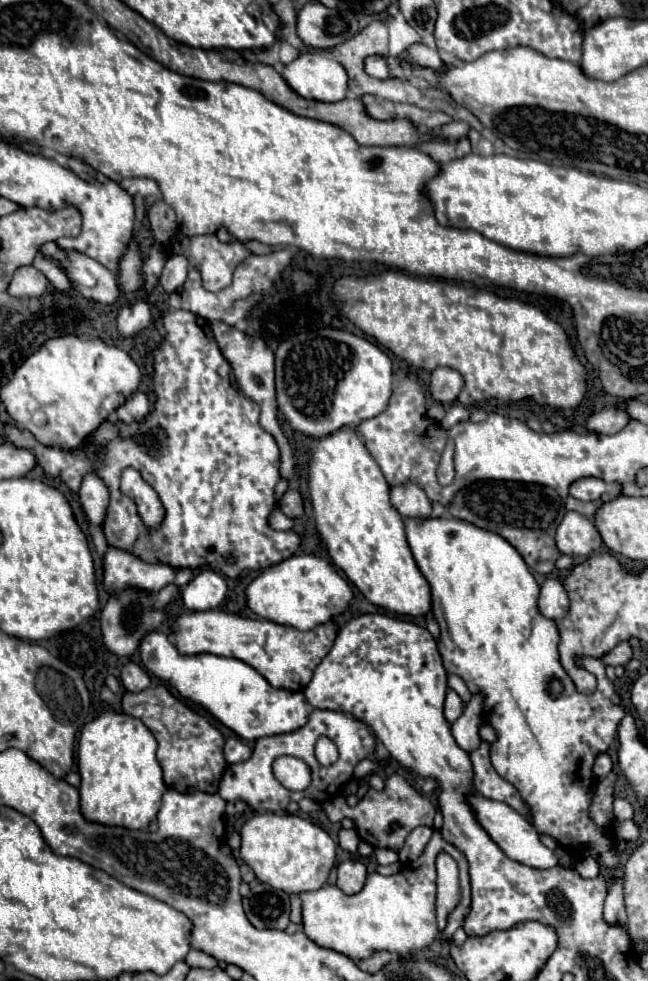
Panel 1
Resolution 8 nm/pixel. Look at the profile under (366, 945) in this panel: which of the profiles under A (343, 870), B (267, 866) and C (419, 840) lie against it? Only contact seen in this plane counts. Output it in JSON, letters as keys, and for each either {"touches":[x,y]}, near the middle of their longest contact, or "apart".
{"A":{"touches":[353,893]},"B":{"touches":[315,889]},"C":{"touches":[427,843]}}

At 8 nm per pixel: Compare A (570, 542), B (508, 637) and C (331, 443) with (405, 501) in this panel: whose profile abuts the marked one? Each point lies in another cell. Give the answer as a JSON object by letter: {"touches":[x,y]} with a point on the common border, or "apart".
{"A":"apart","B":{"touches":[417,517]},"C":{"touches":[393,505]}}

